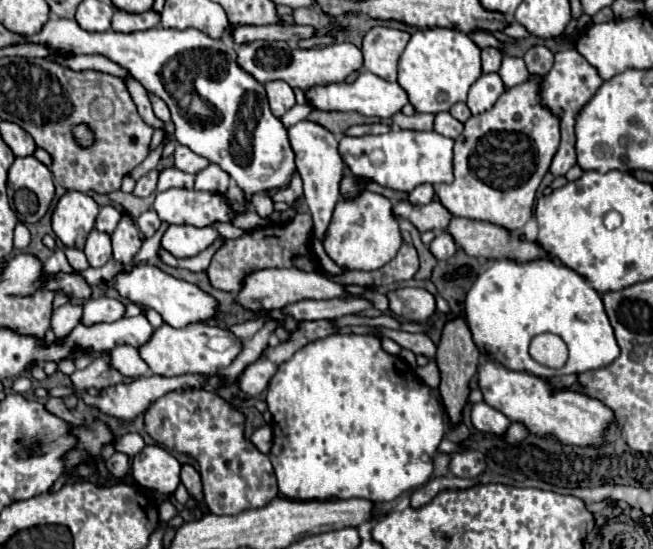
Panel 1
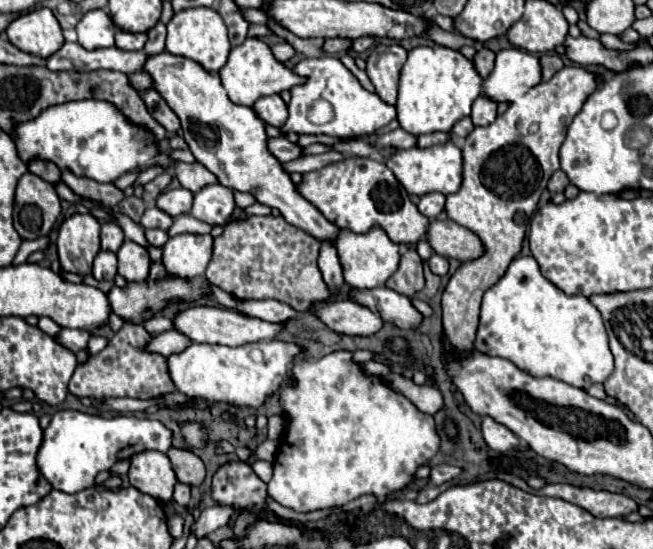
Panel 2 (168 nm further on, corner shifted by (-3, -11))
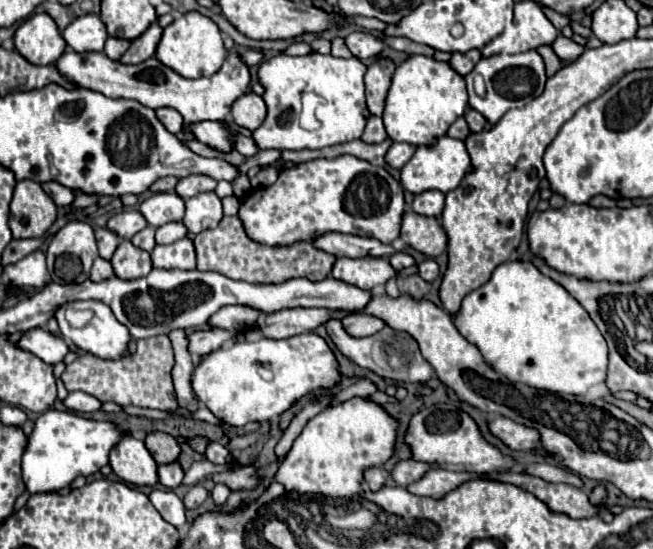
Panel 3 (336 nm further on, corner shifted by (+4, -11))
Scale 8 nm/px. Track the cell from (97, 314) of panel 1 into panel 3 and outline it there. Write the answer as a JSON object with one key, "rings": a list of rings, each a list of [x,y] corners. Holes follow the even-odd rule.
{"rings":[[[33,329],[27,331],[19,341],[17,347],[21,347],[23,351],[29,351],[33,355],[37,355],[41,361],[49,363],[49,365],[57,365],[63,361],[63,357],[67,355],[67,345],[63,341],[61,335],[55,335],[47,329]]]}

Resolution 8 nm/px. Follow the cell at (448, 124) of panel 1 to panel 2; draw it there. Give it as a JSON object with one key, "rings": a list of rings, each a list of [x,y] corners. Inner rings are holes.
{"rings":[[[426,133],[418,137],[418,147],[430,147],[430,145],[438,145],[438,143],[446,143],[452,137],[448,133]]]}

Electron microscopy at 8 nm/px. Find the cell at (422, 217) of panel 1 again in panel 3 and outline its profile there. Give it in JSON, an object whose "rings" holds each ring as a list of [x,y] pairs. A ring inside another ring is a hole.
{"rings":[[[341,155],[335,159],[313,159],[301,163],[295,169],[283,171],[273,185],[251,189],[243,195],[237,217],[241,219],[245,233],[253,241],[269,247],[287,247],[299,241],[311,243],[323,233],[351,233],[361,237],[373,237],[381,243],[393,243],[401,231],[403,205],[405,201],[401,183],[395,181],[383,167],[375,167],[353,155]]]}

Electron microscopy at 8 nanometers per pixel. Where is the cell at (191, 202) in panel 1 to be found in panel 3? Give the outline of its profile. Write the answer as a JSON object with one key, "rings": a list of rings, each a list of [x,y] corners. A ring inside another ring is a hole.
{"rings":[[[125,209],[107,221],[107,229],[113,231],[119,239],[131,239],[145,225],[147,225],[147,221],[143,219],[143,215],[137,209]]]}

